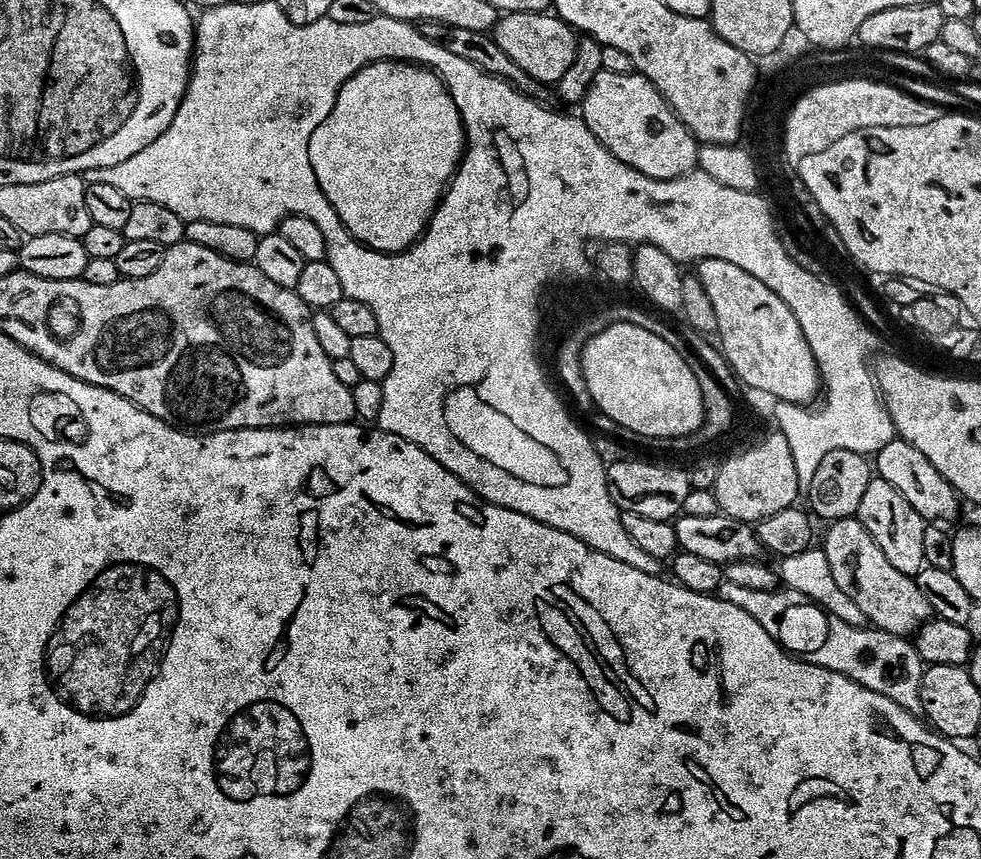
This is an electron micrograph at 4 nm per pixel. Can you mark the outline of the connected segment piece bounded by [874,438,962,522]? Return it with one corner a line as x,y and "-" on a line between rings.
899,438
886,442
886,446
874,454
874,472
879,479
890,482
890,486
894,486
926,522
948,522
944,520
952,520
960,512
960,493
934,470
930,458
926,458
922,450
914,450
910,442

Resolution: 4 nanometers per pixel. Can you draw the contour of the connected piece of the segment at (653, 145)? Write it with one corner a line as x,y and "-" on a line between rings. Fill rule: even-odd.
601,70
594,74
594,82
590,82
590,90
586,90
583,100
578,105
578,115
586,127
592,131
594,138
614,158
626,162
634,170
646,174
650,178
669,180
684,176
697,167
696,153
698,141
676,113
662,98
662,94
647,78
633,70
626,74
610,74

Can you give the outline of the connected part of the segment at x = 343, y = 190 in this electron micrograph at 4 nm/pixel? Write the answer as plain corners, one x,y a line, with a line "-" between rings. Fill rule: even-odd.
379,60
355,72
342,86
342,90
338,90
334,110
330,110
326,122
322,122
316,127
314,134
310,134
308,153
310,166
314,166
314,178
318,178
322,194
326,194
330,206
334,206
338,218
342,218
346,230
350,230
354,239
376,252
405,252
411,244
416,243
424,235
433,210
440,203
440,197
448,187
448,181
455,174
456,167
460,165
460,157
463,156
465,147
464,123
458,114
458,106
454,106
454,98
450,98
439,76
431,68
425,68
423,64
409,64
407,60

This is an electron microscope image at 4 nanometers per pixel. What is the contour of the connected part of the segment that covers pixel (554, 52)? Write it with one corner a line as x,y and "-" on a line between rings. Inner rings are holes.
505,12
497,19
491,36
496,39
498,46
510,58
510,62
518,62
530,78
539,80
549,86
555,85
557,80
566,74
570,62
574,62
576,53
577,33
572,25
548,12
535,12
534,14
518,14

